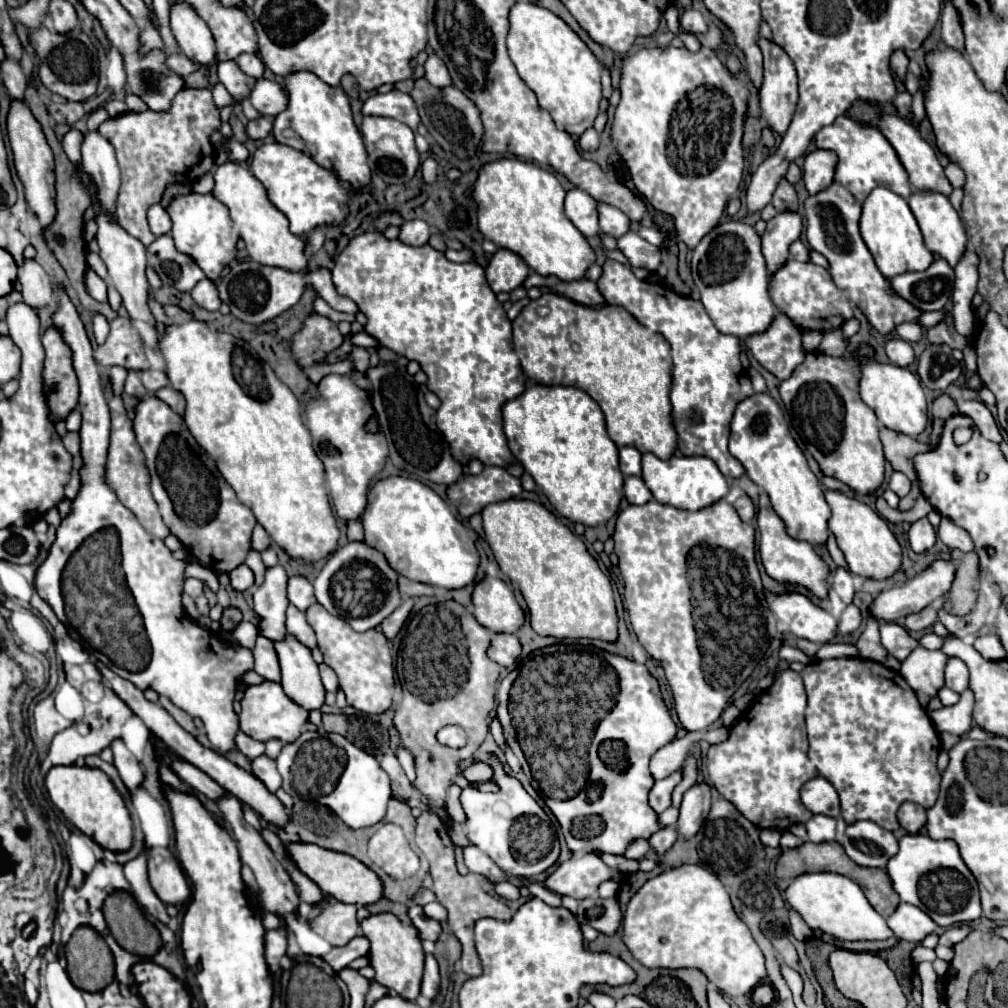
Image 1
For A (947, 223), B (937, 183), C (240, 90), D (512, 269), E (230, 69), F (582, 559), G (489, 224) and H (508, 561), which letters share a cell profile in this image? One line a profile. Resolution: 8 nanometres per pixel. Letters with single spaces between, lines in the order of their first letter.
A
B
C E
D
F H
G

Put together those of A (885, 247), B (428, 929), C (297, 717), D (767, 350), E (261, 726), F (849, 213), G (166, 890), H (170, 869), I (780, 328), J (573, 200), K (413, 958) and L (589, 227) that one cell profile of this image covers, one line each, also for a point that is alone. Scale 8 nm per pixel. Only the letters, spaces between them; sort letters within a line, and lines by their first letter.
A
B
C E
D I
F
G H
J L
K

